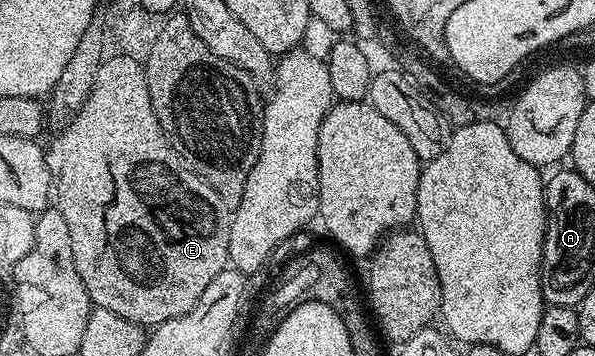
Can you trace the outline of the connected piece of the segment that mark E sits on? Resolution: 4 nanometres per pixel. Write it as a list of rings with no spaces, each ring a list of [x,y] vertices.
[[[127,55],[106,60],[95,74],[90,94],[61,131],[61,159],[55,162],[55,206],[63,212],[63,220],[67,220],[71,256],[75,256],[75,272],[79,272],[79,280],[83,280],[87,288],[90,303],[107,308],[107,312],[115,312],[115,316],[123,316],[123,320],[131,320],[142,328],[152,328],[191,312],[199,296],[203,296],[207,284],[211,284],[211,280],[215,280],[215,276],[229,266],[231,211],[223,204],[223,200],[219,200],[215,188],[208,186],[196,172],[190,170],[188,164],[178,156],[177,149],[169,143],[159,116],[155,116],[142,60]]]

